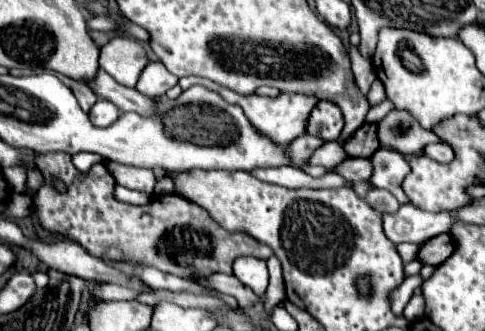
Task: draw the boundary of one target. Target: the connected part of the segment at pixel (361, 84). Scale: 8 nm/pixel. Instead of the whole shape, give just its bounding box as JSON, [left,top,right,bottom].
[350,46,376,96]

